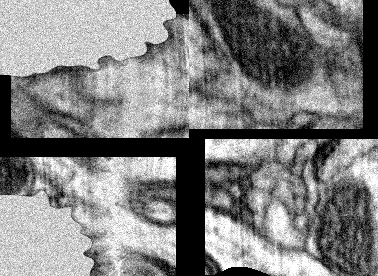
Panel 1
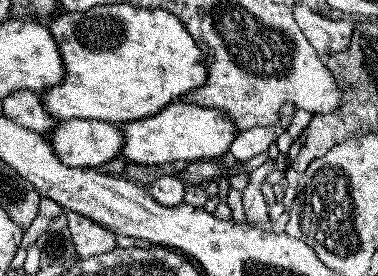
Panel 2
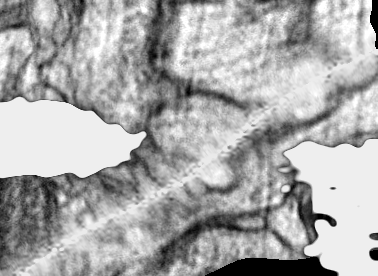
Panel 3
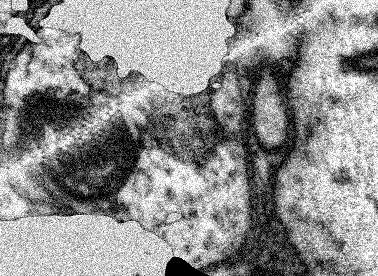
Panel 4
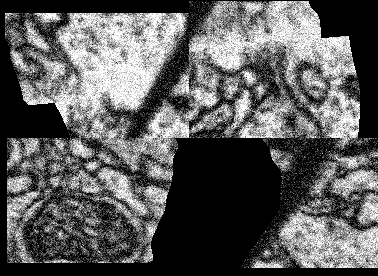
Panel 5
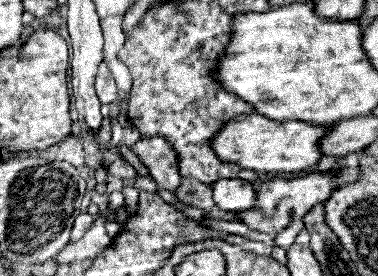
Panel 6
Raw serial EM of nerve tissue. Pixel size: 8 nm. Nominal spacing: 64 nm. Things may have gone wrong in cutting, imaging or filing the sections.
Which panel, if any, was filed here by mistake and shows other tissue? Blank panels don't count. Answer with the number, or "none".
4

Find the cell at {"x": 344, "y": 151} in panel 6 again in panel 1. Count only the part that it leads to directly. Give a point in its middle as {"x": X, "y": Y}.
{"x": 110, "y": 129}

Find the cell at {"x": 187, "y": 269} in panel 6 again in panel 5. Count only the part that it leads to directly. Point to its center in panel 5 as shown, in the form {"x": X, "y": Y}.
{"x": 312, "y": 81}

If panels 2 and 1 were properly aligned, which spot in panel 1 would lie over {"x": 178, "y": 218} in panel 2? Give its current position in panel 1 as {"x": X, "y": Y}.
{"x": 166, "y": 235}

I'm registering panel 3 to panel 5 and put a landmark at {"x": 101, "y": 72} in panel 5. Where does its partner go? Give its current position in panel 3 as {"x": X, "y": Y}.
{"x": 221, "y": 24}

